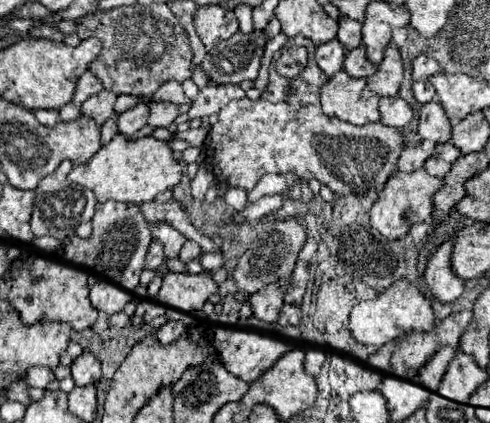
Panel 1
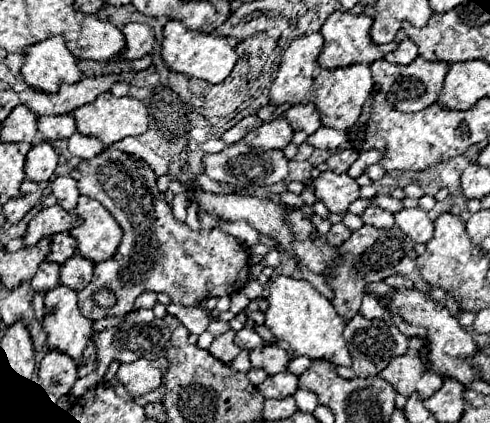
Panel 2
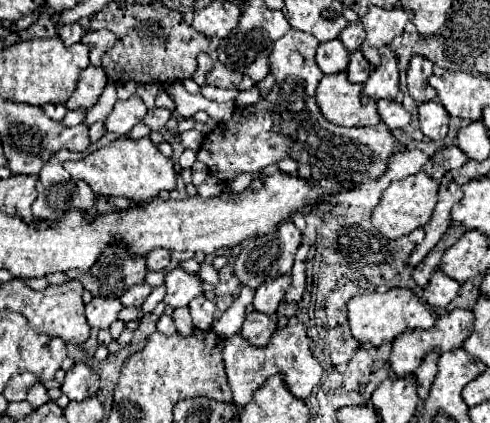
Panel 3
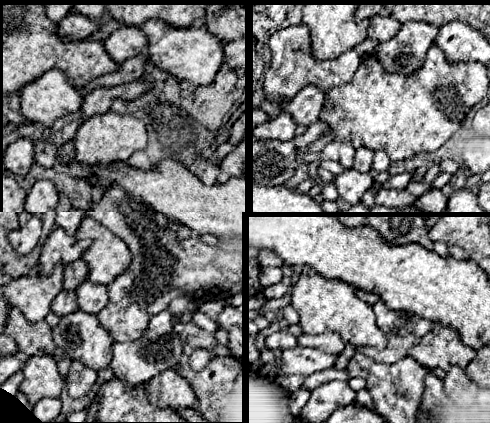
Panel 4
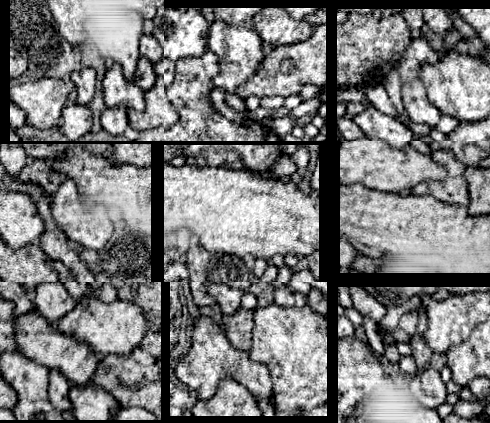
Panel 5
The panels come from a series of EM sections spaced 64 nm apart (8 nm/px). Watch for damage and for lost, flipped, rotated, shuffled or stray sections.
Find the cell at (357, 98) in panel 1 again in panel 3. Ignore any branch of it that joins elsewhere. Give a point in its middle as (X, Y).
(339, 100)

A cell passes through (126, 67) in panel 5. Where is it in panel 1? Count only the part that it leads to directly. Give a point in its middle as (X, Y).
(382, 17)

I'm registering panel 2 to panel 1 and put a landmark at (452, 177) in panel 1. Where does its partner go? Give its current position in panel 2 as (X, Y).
(57, 105)

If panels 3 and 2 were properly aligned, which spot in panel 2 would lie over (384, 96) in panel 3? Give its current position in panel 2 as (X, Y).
(65, 209)

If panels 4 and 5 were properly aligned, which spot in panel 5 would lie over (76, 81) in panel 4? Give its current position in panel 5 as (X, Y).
(23, 243)

